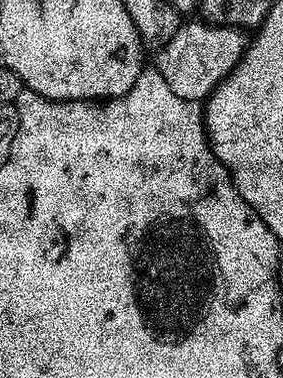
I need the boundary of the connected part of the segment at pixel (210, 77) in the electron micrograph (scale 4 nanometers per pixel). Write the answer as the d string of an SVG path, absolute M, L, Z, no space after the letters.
M206 21L198 22L180 22L177 33L173 33L173 37L169 37L169 41L158 48L156 55L159 56L156 57L153 67L161 73L161 77L165 77L169 89L173 89L177 97L203 101L243 60L249 39L238 27L216 27L215 24Z

